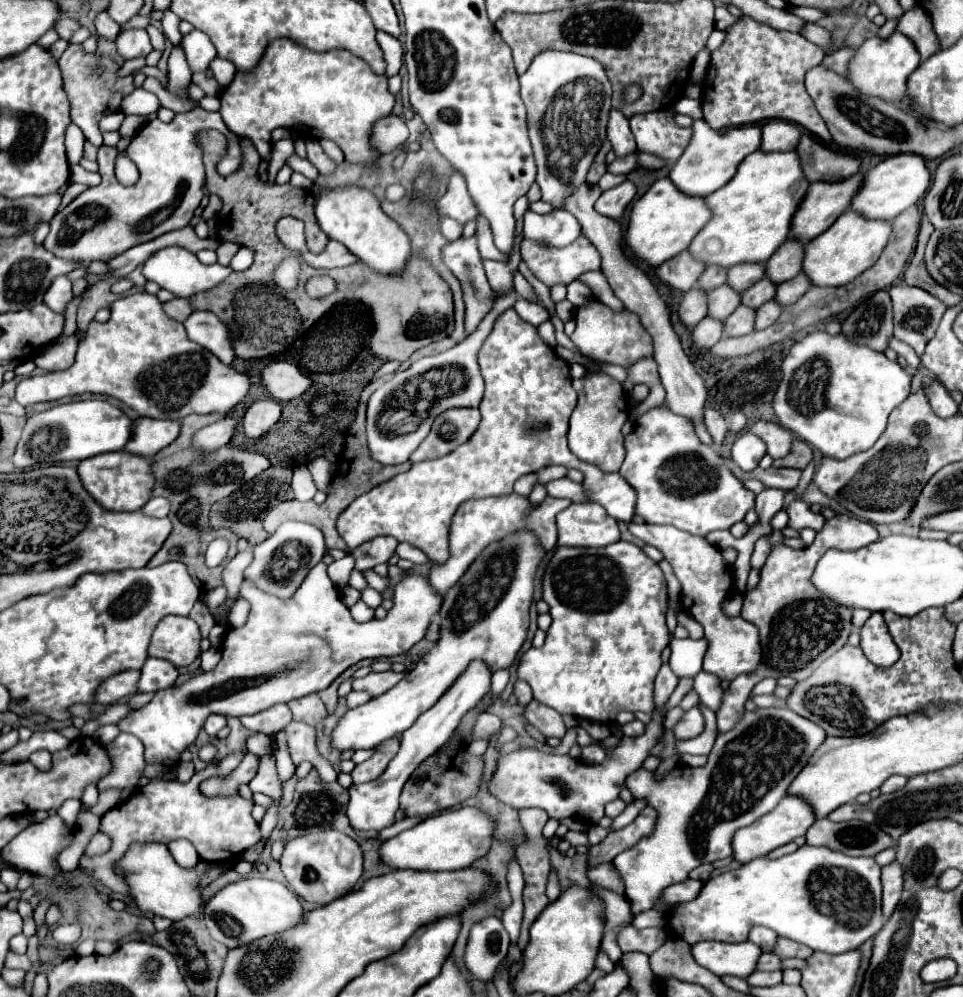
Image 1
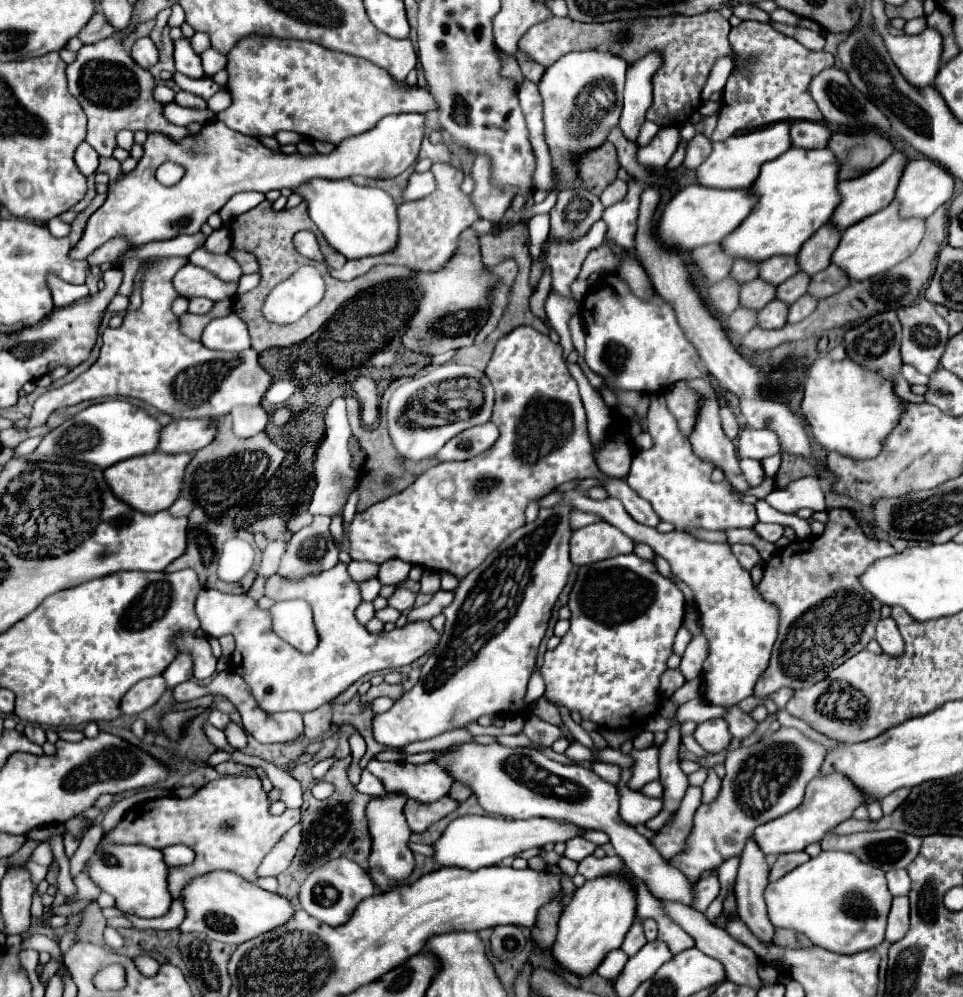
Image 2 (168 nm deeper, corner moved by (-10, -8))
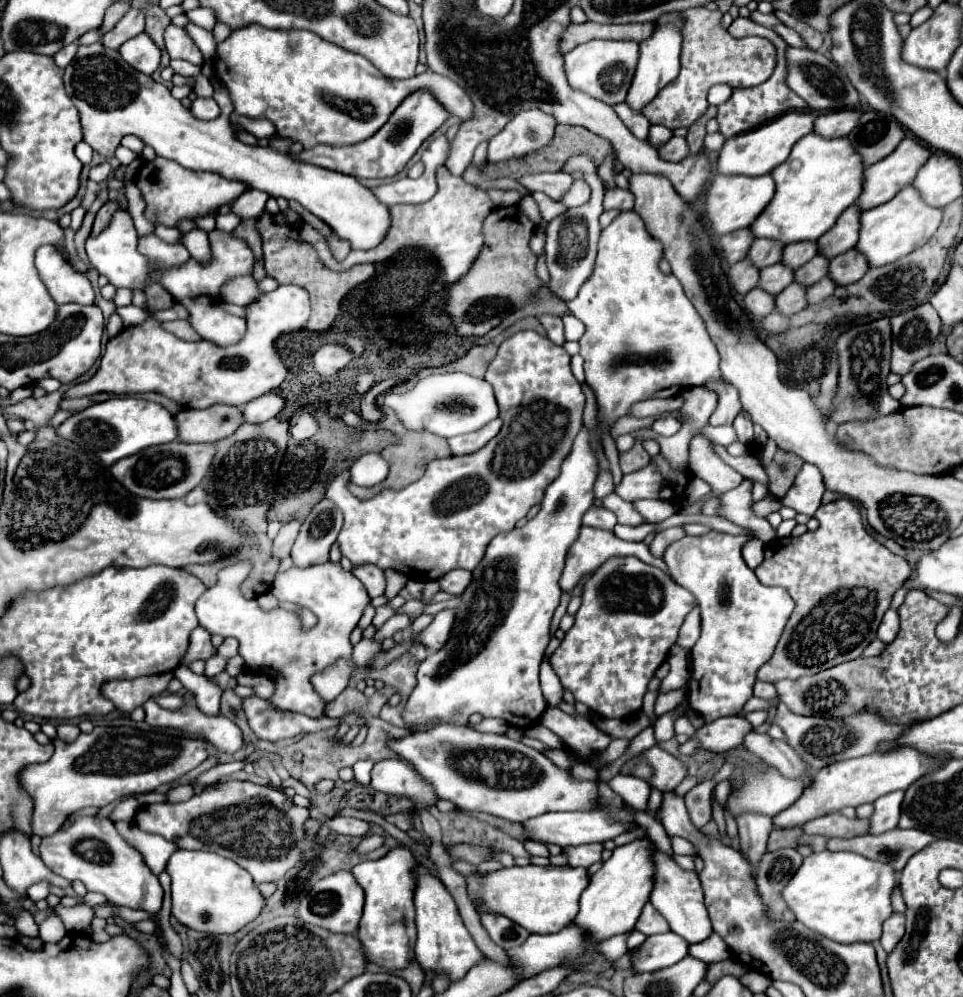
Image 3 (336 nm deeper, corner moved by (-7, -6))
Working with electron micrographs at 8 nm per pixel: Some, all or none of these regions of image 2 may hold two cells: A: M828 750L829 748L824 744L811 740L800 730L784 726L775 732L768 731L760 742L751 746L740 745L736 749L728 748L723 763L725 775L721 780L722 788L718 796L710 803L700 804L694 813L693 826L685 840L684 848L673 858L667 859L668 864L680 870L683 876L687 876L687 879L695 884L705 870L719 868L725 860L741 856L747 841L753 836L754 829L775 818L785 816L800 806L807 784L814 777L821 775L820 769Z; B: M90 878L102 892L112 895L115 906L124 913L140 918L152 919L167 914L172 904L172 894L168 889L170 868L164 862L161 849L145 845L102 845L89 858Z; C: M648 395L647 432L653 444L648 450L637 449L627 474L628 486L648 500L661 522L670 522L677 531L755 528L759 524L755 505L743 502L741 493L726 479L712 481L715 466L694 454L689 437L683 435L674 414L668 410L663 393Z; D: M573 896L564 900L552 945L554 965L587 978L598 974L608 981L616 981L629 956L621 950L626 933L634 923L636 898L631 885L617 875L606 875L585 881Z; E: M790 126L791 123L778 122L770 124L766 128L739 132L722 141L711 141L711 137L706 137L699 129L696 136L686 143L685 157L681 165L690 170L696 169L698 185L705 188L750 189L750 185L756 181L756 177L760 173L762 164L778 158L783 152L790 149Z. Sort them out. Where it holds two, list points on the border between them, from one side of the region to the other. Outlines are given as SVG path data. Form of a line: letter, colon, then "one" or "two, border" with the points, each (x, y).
A: one
B: one
C: one
D: two, border (620, 949), (612, 949), (597, 966), (595, 972)
E: two, border (712, 141), (711, 151), (697, 166), (697, 169)

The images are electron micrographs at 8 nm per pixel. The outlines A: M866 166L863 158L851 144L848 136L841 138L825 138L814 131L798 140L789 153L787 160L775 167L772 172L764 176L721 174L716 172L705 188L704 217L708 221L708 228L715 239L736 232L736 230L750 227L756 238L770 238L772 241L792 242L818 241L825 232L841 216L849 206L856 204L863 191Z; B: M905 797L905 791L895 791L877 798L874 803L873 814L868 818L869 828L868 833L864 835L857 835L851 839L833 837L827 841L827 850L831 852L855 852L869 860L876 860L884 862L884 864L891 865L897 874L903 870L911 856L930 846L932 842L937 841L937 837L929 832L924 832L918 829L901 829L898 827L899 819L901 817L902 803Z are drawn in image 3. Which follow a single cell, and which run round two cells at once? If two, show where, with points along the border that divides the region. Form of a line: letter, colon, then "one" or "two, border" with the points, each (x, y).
A: two, border (770, 173), (775, 184), (773, 196), (750, 226)
B: two, border (898, 827), (893, 827), (883, 833), (867, 833)

